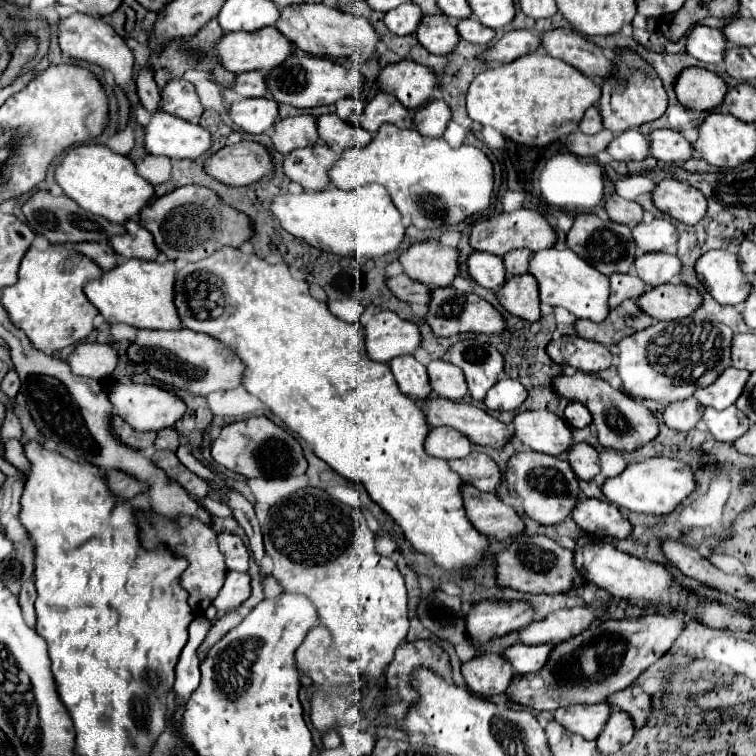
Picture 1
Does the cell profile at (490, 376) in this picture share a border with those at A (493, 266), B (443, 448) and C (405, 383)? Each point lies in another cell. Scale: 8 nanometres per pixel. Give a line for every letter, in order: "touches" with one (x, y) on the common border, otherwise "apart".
A: apart
B: apart
C: apart

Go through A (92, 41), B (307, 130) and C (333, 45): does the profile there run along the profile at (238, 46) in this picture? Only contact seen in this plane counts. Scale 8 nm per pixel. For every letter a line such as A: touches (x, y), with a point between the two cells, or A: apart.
A: apart
B: apart
C: touches (285, 36)

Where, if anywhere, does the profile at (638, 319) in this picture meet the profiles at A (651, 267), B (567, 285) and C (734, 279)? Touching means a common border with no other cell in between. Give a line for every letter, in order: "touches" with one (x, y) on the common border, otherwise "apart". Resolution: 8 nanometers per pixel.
A: apart
B: touches (595, 321)
C: apart

